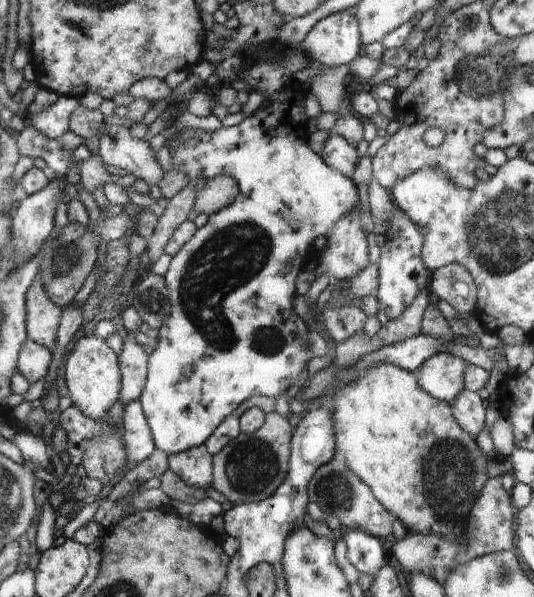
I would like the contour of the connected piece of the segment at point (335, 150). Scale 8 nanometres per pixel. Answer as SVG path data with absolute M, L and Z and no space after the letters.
M331 133L326 140L320 157L331 168L343 173L346 177L350 177L352 170L356 168L356 160L358 160L358 154L350 142L335 133Z

